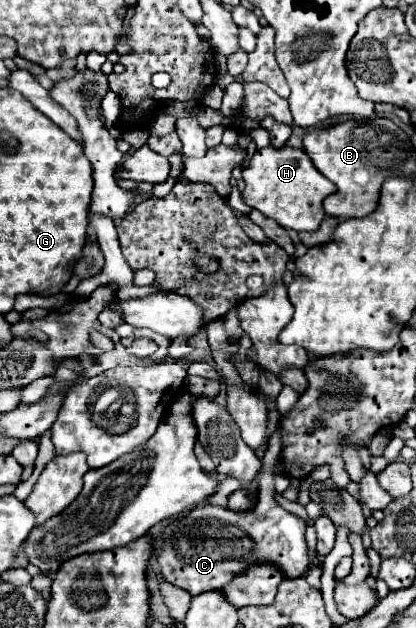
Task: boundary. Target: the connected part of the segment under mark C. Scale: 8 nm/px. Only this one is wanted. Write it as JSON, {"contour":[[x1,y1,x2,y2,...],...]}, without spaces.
{"contour":[[273,433,269,441,269,449,263,457,263,475,259,479,259,495,257,503,249,511,231,511,215,505,199,505,191,509,181,521,169,521,163,529,165,543,161,549,155,549,155,557,159,561,161,575,171,585,177,585,191,595,205,593,227,585,235,575,245,571,253,563,271,561,287,575,287,579,299,577,309,563,307,543,305,543,305,527,307,523,285,511,275,499,275,463,281,457,281,449,277,443,279,433]]}

